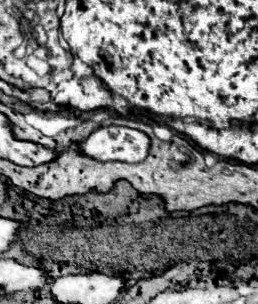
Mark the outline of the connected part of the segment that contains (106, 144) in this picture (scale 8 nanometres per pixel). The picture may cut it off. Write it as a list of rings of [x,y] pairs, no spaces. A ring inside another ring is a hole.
[[[99,127],[81,145],[81,151],[97,161],[139,163],[149,155],[151,139],[131,127]]]

